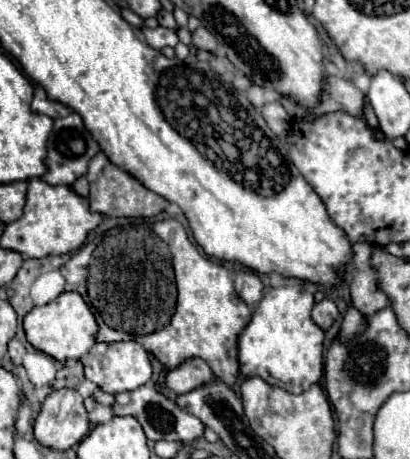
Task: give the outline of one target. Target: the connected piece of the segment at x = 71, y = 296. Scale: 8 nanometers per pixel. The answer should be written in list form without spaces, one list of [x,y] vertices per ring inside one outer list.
[[[63,292],[53,302],[45,306],[35,306],[31,312],[25,314],[23,328],[33,348],[49,354],[59,362],[65,362],[69,358],[81,358],[83,354],[87,354],[89,348],[95,344],[97,334],[95,316],[77,292]]]

